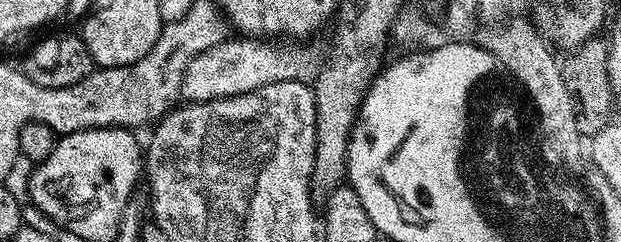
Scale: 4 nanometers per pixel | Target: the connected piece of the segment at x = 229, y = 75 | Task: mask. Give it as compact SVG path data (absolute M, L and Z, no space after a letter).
M251 36L229 37L227 42L218 44L194 58L190 68L186 68L186 76L182 80L182 88L180 89L180 98L185 103L209 102L219 98L238 96L246 92L254 92L266 84L274 84L275 82L311 83L322 69L322 60L320 62L320 54L314 47L304 45L308 44L297 44L292 40L265 40Z

